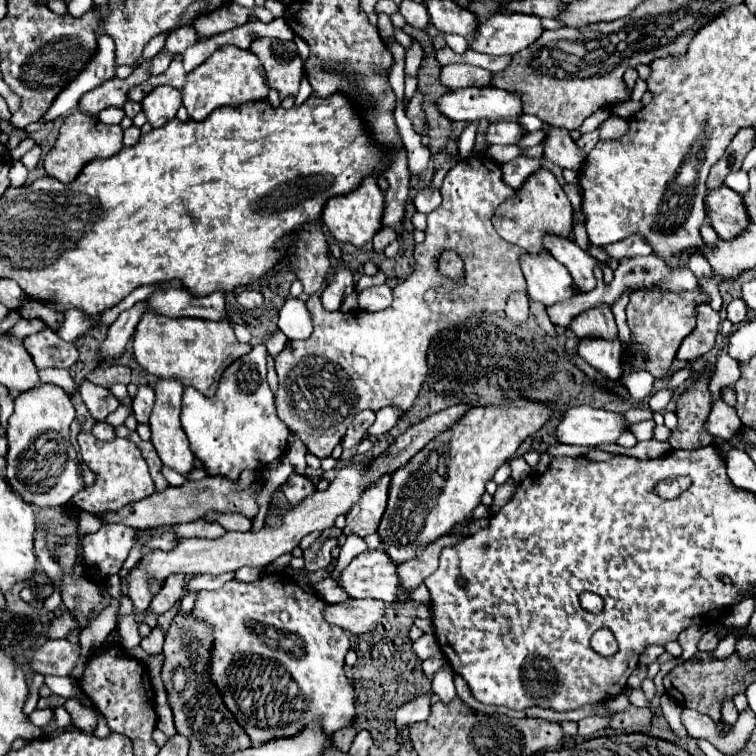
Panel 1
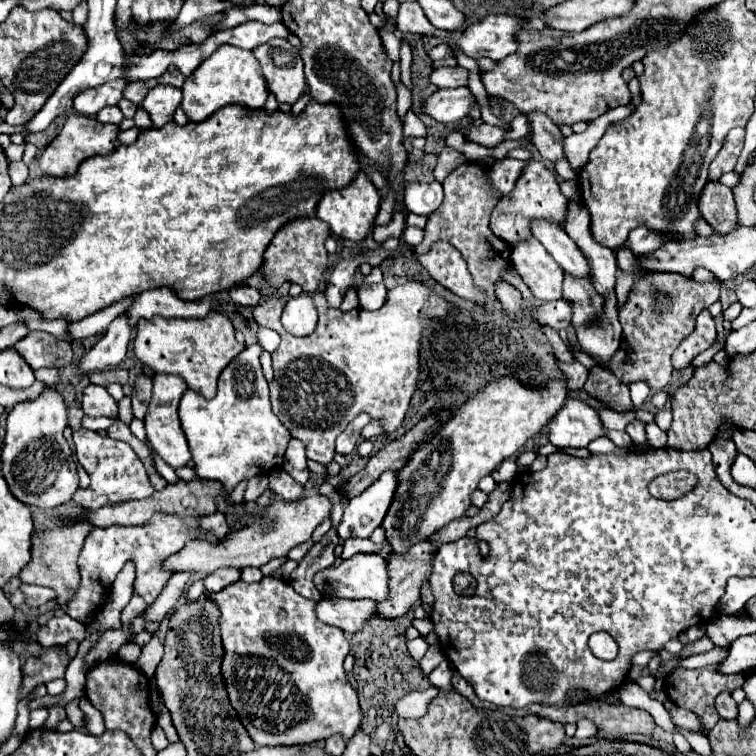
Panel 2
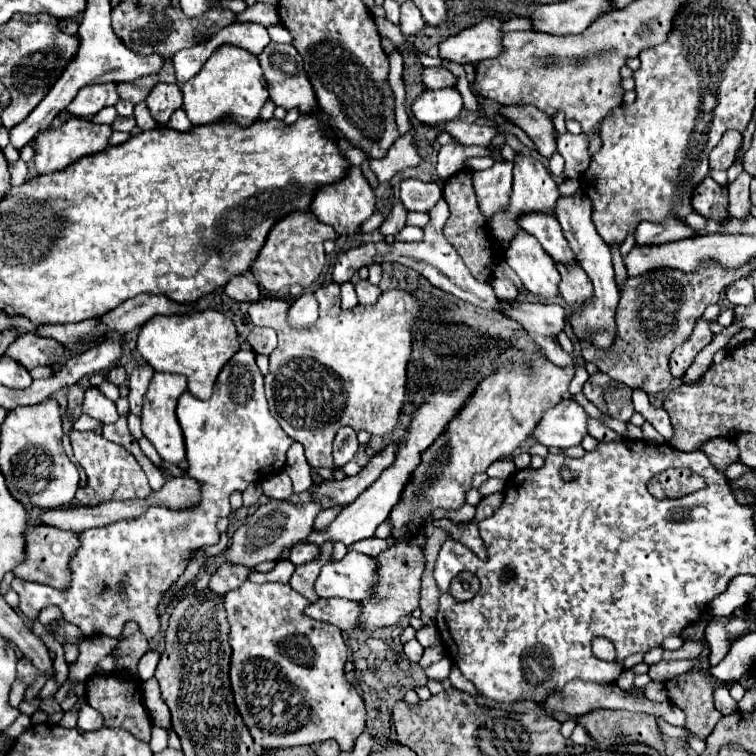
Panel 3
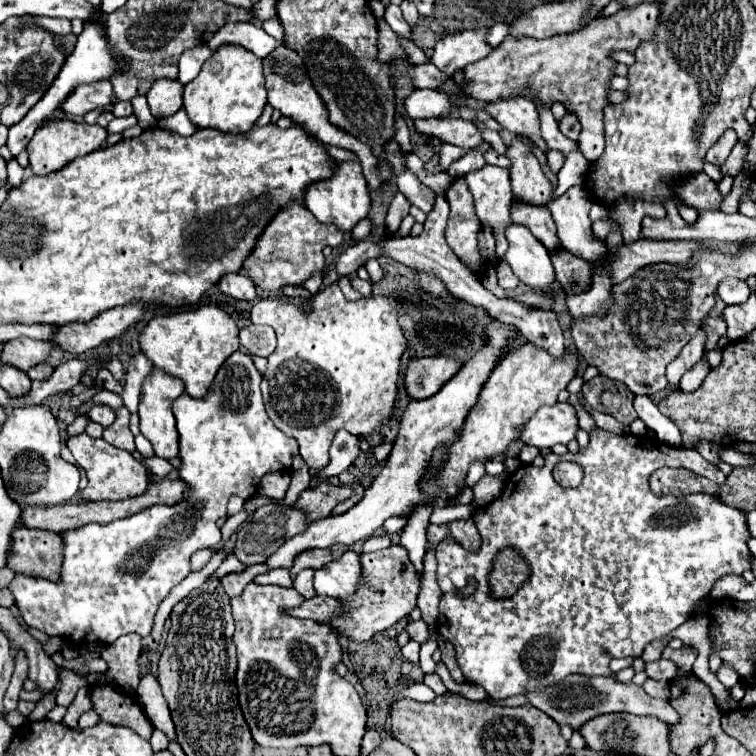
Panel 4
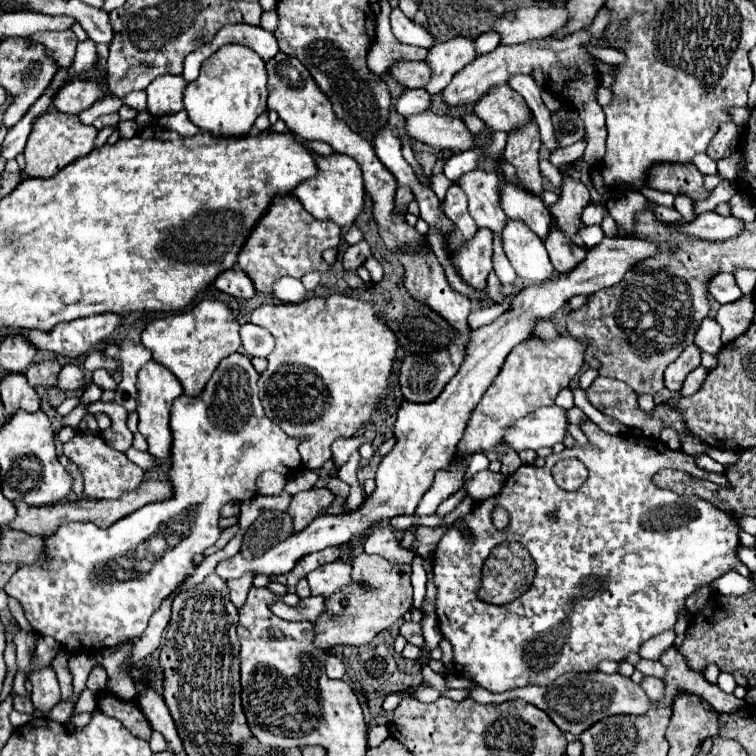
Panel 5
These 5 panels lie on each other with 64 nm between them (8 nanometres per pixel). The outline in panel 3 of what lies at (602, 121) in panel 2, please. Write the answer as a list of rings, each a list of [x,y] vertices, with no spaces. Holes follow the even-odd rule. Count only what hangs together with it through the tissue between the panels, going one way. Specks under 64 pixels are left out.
[[[556,132],[556,150],[566,160],[564,180],[580,180],[580,176],[588,170],[590,164],[588,140],[584,140],[584,134],[572,136]]]

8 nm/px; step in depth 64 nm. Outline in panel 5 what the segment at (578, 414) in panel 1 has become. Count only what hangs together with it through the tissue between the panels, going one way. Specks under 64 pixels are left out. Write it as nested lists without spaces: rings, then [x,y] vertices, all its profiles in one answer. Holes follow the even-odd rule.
[[[560,406],[540,408],[512,424],[502,444],[522,452],[522,450],[538,450],[552,448],[556,442],[562,442],[566,436],[566,410]]]

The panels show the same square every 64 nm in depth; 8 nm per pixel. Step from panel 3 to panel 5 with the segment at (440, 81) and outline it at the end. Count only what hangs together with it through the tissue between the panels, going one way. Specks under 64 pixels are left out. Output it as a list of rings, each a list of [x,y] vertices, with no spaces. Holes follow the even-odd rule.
[[[398,60],[388,68],[388,72],[404,88],[422,88],[424,80],[428,80],[428,66],[424,62]]]

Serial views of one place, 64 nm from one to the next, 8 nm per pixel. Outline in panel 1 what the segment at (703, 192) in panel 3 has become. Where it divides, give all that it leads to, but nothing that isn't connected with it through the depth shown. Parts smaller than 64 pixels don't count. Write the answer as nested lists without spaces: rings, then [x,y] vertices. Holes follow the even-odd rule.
[[[728,186],[708,190],[706,194],[706,214],[710,218],[712,228],[724,240],[732,240],[750,226],[746,208],[738,192],[730,190]]]

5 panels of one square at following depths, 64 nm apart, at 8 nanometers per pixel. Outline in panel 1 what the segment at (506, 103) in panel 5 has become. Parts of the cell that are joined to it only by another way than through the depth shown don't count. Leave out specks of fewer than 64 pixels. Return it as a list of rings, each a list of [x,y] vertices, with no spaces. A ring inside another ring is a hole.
[[[546,122],[542,124],[544,130],[544,158],[548,158],[550,162],[562,166],[562,168],[570,168],[570,170],[580,170],[584,158],[580,156],[580,150],[576,148],[574,140],[570,138],[566,128],[556,128],[556,126],[548,126]]]

